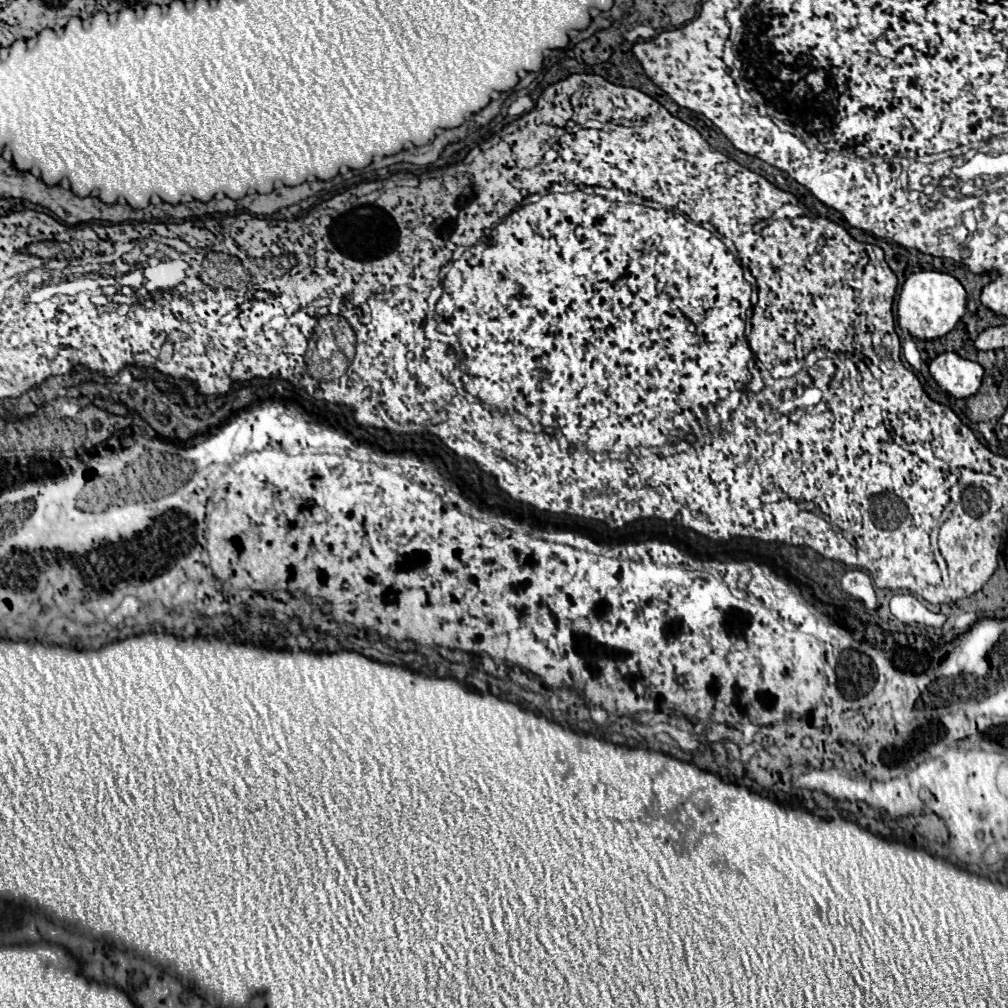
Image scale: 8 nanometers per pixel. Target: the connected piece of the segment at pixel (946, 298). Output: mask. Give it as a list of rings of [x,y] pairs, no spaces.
[[[942,271],[912,273],[900,291],[898,299],[898,325],[908,329],[916,339],[938,339],[956,327],[966,311],[966,291],[962,283]]]

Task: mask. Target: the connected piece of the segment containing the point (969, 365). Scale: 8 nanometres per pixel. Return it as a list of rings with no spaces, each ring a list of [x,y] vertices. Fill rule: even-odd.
[[[954,351],[940,353],[930,361],[930,375],[936,383],[954,397],[970,397],[982,383],[982,367],[976,361],[964,359]]]

